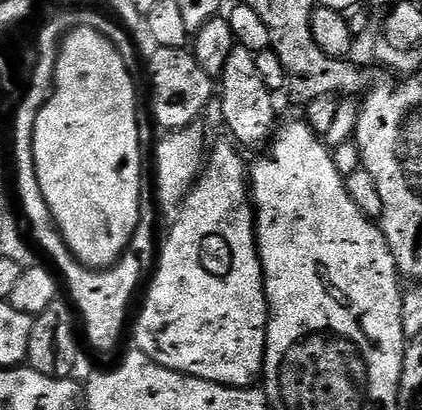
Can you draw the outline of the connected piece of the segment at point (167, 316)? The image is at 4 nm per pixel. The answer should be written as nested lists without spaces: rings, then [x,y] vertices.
[[[217,143],[214,147],[212,144],[197,182],[176,212],[177,220],[161,247],[153,284],[145,295],[141,312],[138,315],[136,312],[131,335],[133,331],[136,350],[167,369],[228,387],[253,387],[265,369],[269,302],[265,296],[261,256],[257,254],[251,175],[240,155],[242,152],[229,143]]]

